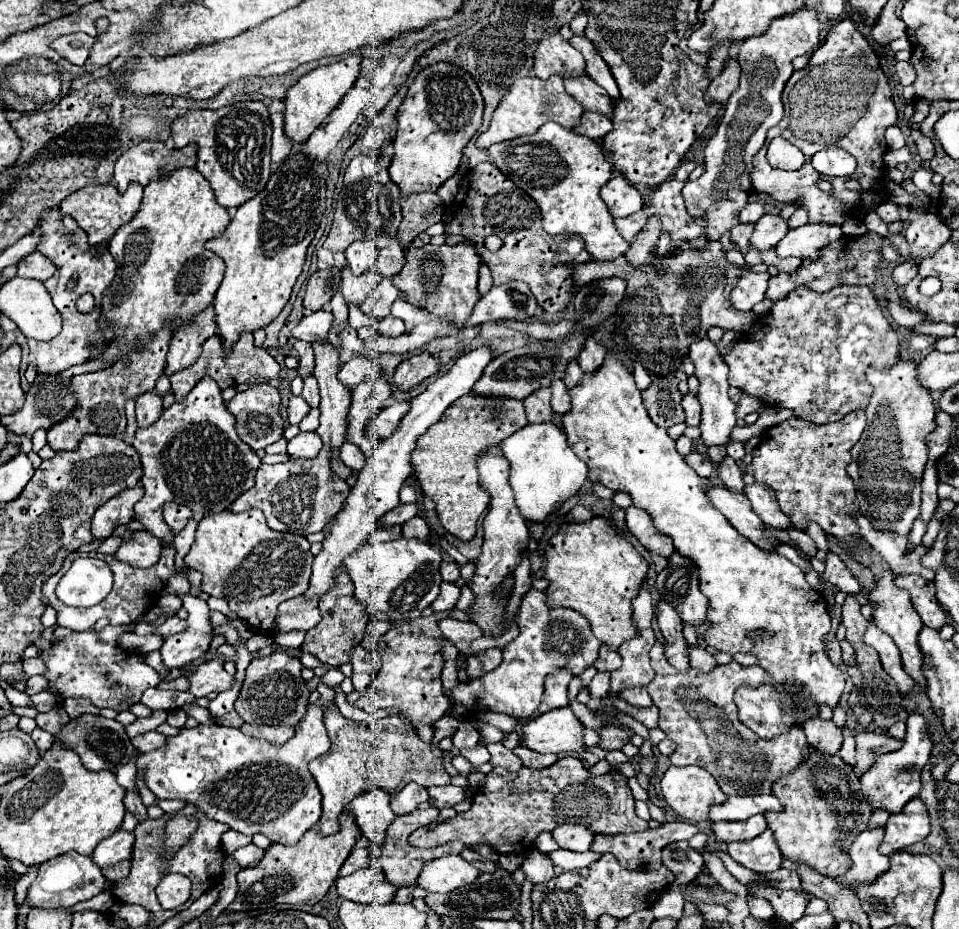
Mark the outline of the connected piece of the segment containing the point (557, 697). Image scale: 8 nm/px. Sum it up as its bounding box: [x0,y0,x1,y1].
[539,667,573,713]

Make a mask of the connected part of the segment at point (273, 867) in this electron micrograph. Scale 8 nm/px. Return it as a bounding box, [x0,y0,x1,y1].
[227,811,361,911]

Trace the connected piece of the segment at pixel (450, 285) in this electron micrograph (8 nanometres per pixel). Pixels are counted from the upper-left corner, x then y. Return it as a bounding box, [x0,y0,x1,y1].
[393,241,479,325]

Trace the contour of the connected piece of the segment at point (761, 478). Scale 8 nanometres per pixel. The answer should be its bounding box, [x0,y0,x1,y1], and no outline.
[747,419,859,545]

